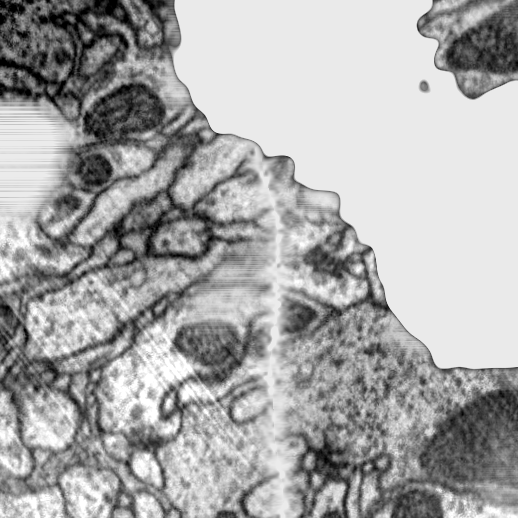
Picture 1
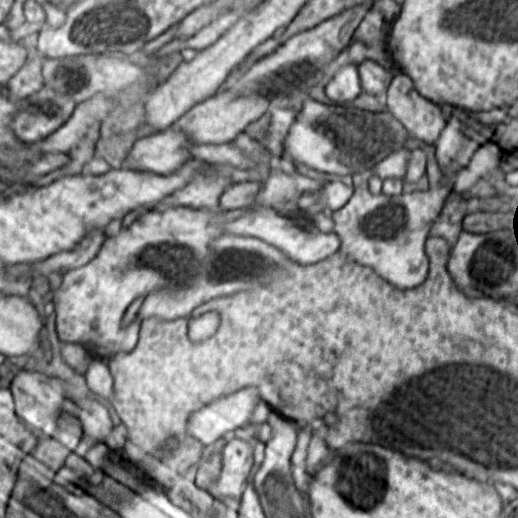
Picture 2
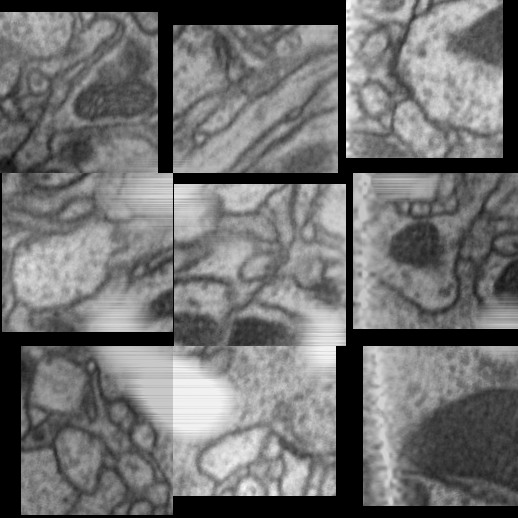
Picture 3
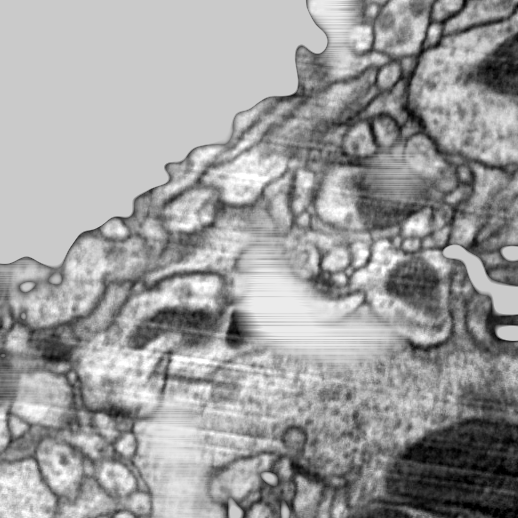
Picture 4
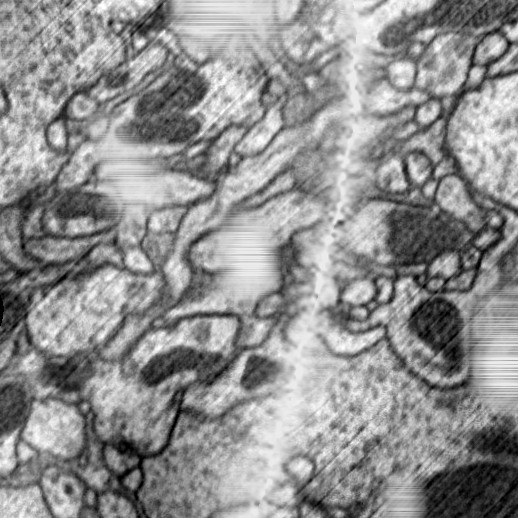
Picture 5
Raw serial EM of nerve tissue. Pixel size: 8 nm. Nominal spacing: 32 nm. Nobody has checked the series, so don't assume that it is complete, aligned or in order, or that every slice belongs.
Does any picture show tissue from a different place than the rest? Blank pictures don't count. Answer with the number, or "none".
none

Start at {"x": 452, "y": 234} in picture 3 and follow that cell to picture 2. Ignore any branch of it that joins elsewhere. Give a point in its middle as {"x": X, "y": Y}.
{"x": 389, "y": 233}

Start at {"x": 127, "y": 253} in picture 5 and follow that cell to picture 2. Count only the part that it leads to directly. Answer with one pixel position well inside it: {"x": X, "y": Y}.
{"x": 97, "y": 166}

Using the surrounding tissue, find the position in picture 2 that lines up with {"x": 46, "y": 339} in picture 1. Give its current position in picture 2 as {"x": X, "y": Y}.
{"x": 12, "y": 242}

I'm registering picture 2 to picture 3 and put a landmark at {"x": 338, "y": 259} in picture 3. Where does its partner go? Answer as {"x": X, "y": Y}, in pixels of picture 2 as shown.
{"x": 312, "y": 189}

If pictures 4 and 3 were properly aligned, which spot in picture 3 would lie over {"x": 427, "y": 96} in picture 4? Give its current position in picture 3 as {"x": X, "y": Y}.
{"x": 417, "y": 63}

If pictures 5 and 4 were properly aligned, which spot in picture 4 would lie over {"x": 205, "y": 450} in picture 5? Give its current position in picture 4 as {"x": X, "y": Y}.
{"x": 196, "y": 409}

